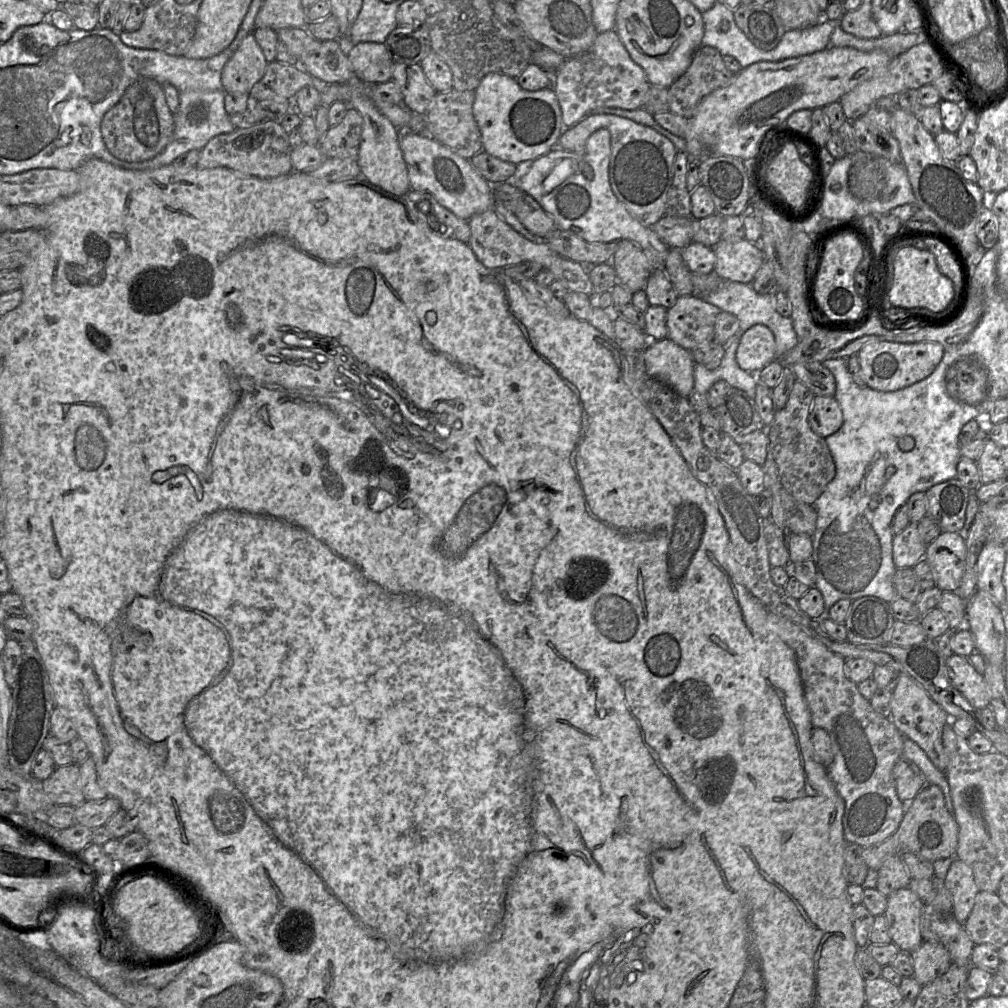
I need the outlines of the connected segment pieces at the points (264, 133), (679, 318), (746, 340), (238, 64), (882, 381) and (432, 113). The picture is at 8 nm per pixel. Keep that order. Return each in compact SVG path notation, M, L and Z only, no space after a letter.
M265 121L232 133L212 138L201 150L196 164L199 169L224 167L245 176L271 179L293 172L290 154L293 147L288 133L275 121Z
M696 295L678 296L675 304L667 310L667 337L686 350L692 351L714 341L716 317L721 310Z
M754 325L741 335L736 351L736 361L741 369L757 373L775 360L775 337L767 326Z
M253 33L243 38L223 67L222 89L227 94L249 94L263 77L267 60Z
M875 341L866 343L857 353L866 386L877 391L892 392L930 376L941 362L944 347L935 342L891 342Z
M453 89L449 92L438 92L429 111L426 115L422 115L429 136L468 160L483 151L480 131L473 116L473 103L474 91Z

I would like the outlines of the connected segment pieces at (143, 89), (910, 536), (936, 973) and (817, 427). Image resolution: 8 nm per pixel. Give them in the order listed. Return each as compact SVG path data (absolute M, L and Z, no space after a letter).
M140 78L125 91L119 102L101 120L101 135L107 150L120 160L141 162L158 155L171 141L174 131L163 85L152 78Z
M911 522L893 538L893 561L897 568L913 568L926 556L927 545L921 538L918 523Z
M923 941L910 955L914 968L913 977L921 986L945 974L952 964L948 950L938 942Z
M816 395L808 420L812 430L825 439L842 427L842 409L834 397Z

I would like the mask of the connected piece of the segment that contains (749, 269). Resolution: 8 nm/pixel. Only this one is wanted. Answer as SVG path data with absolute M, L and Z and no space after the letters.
M745 238L740 241L720 240L713 249L716 256L713 272L722 280L751 283L764 262L760 244Z

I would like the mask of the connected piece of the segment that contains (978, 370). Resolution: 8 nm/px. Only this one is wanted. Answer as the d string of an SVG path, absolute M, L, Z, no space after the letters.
M973 357L960 359L947 370L946 388L949 395L958 402L972 406L987 403L987 370Z

